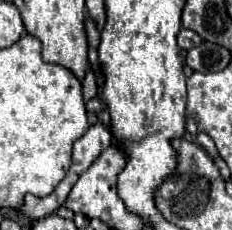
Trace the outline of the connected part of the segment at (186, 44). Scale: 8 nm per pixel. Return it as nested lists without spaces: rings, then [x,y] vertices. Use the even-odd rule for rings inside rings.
[[[183,28],[183,30],[179,32],[179,36],[177,36],[177,42],[179,42],[179,46],[181,46],[183,50],[191,50],[191,48],[195,48],[197,44],[201,44],[203,40],[201,40],[201,36],[199,36],[197,32]]]

